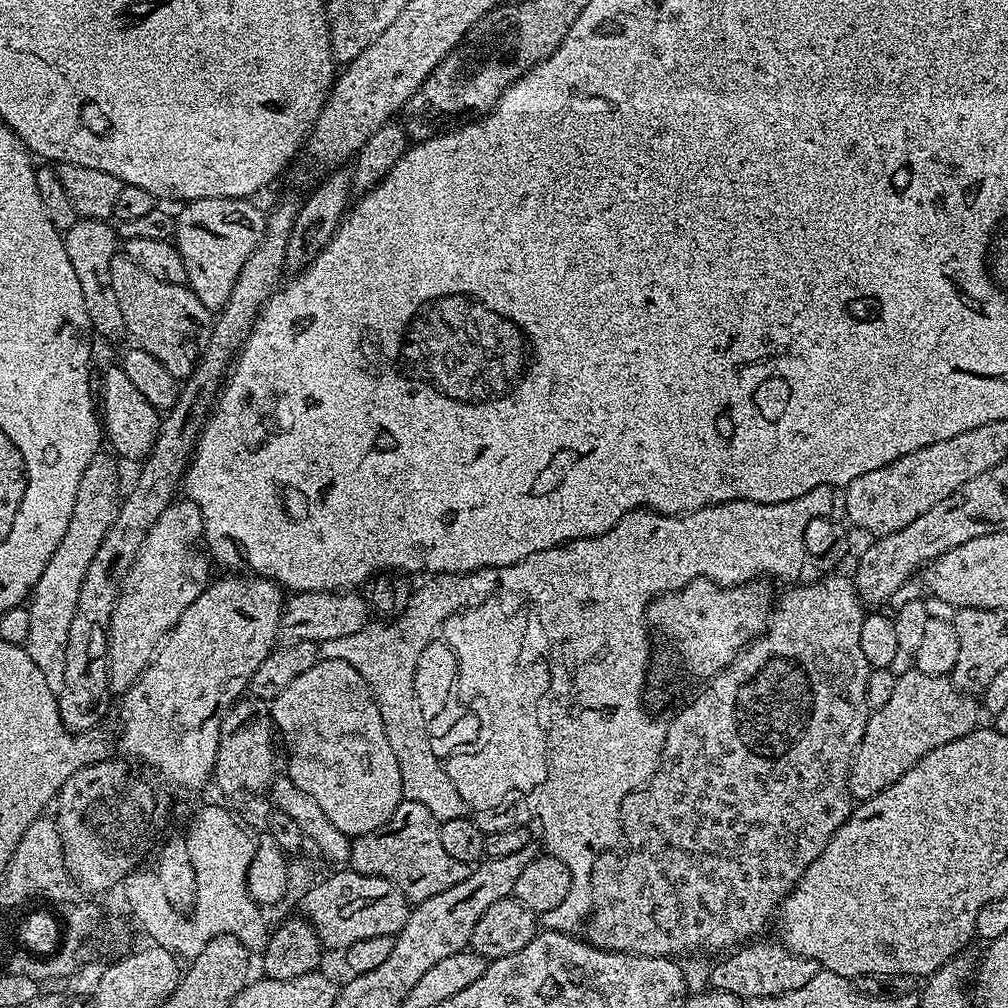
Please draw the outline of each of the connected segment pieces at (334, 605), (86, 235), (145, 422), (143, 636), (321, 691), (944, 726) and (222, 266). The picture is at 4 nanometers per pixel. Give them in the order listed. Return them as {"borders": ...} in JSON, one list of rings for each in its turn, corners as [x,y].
{"borders":[[[[359,591],[297,592],[287,597],[284,613],[280,616],[280,636],[293,644],[319,646],[330,638],[346,638],[346,634],[358,634],[358,630],[369,623],[368,601]]],[[[77,219],[70,230],[63,233],[66,246],[66,258],[70,258],[70,267],[82,285],[82,299],[86,301],[86,310],[92,323],[93,333],[97,337],[105,336],[112,340],[115,336],[124,336],[126,329],[122,318],[122,309],[114,295],[114,286],[110,286],[110,262],[118,254],[116,229],[106,220]]],[[[112,366],[112,368],[106,369],[101,376],[98,376],[98,412],[102,417],[102,432],[106,437],[107,447],[109,444],[124,460],[137,460],[137,462],[147,460],[160,433],[162,416],[161,413],[146,400],[145,395],[130,383],[130,378],[126,378],[126,374],[119,366]]],[[[176,498],[166,506],[166,510],[160,512],[160,517],[152,523],[146,538],[140,543],[140,552],[132,563],[132,569],[126,573],[120,585],[120,597],[108,627],[108,683],[113,693],[123,694],[144,673],[144,668],[152,663],[156,649],[163,644],[165,636],[171,632],[186,606],[203,594],[210,580],[209,561],[201,549],[201,553],[196,549],[201,547],[203,535],[204,520],[200,517],[199,506],[187,498]]],[[[317,659],[306,674],[298,674],[286,690],[282,690],[271,701],[270,715],[275,731],[284,739],[284,744],[292,753],[288,756],[286,775],[298,786],[306,790],[318,806],[322,806],[326,818],[338,826],[350,838],[366,834],[380,828],[394,814],[402,799],[402,778],[398,770],[398,758],[386,738],[380,707],[368,689],[368,684],[350,666],[341,660]]],[[[915,670],[900,672],[886,706],[868,717],[862,742],[852,759],[848,788],[857,801],[874,798],[906,770],[915,766],[930,750],[970,734],[978,726],[982,708],[971,695],[959,692],[948,676],[931,676]]],[[[202,198],[201,200],[189,200],[183,205],[180,213],[175,213],[174,243],[182,254],[182,262],[186,266],[187,287],[202,302],[202,306],[213,310],[221,310],[227,305],[231,290],[243,263],[250,254],[254,253],[255,247],[262,241],[264,232],[265,209],[252,204],[248,198]]]]}

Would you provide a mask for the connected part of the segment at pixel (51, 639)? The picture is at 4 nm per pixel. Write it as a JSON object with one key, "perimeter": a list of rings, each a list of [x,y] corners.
{"perimeter":[[[97,454],[89,462],[78,486],[70,526],[66,534],[62,534],[58,550],[54,550],[46,570],[42,570],[42,578],[38,578],[26,604],[30,610],[30,634],[26,645],[28,653],[30,658],[34,658],[34,666],[38,666],[42,678],[46,678],[46,686],[57,694],[62,690],[66,675],[66,638],[70,634],[70,621],[74,619],[74,606],[78,606],[78,590],[82,590],[82,578],[86,578],[90,558],[94,558],[98,546],[102,546],[102,538],[106,538],[114,522],[117,507],[116,468],[104,454]]]}

